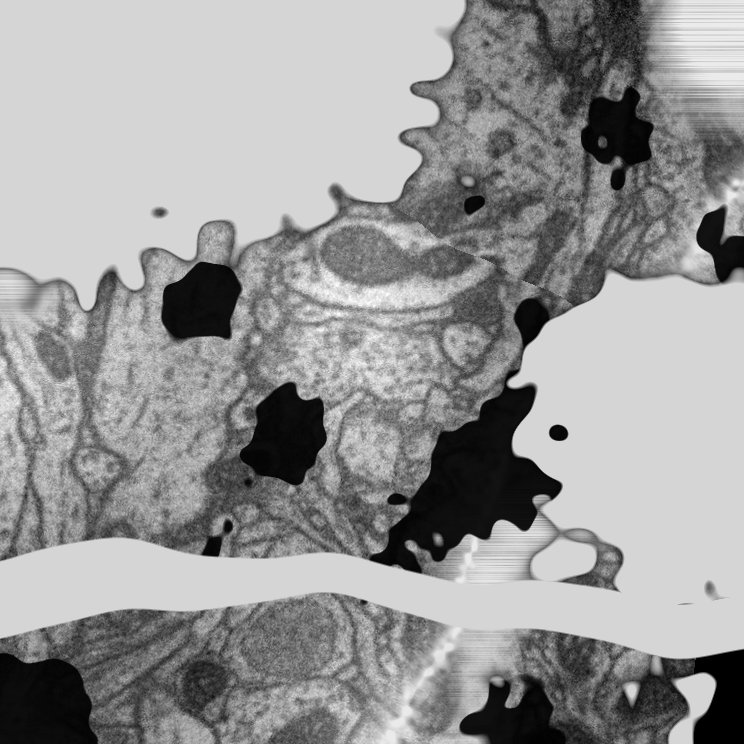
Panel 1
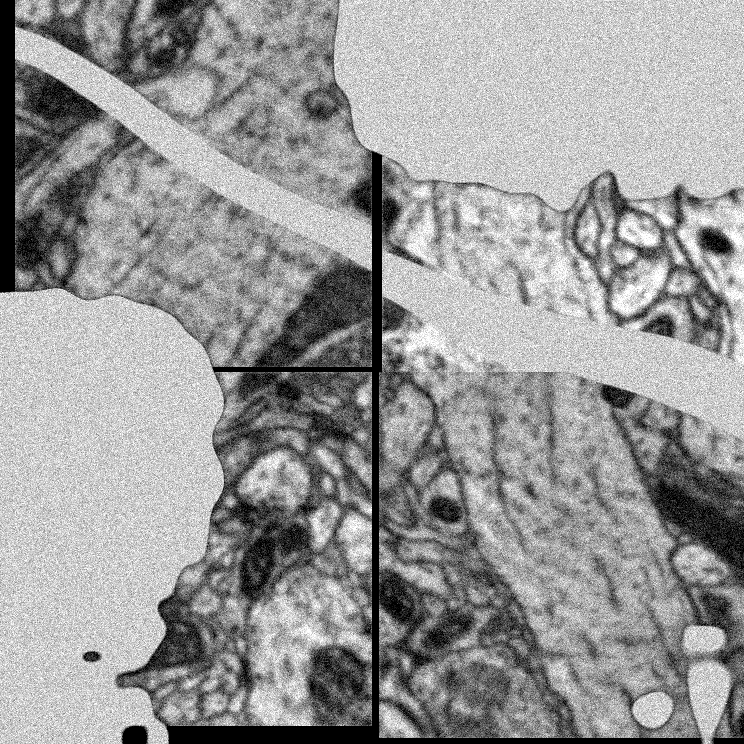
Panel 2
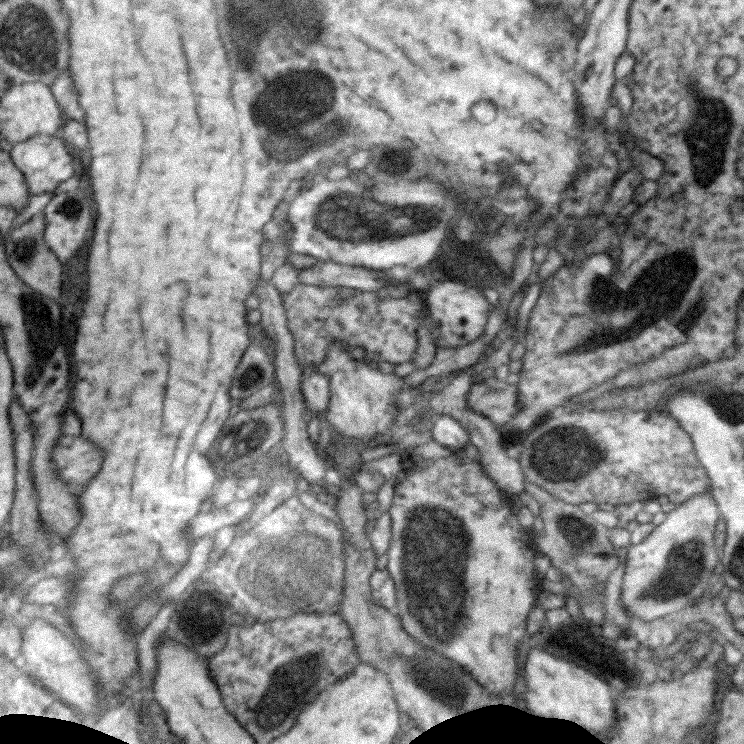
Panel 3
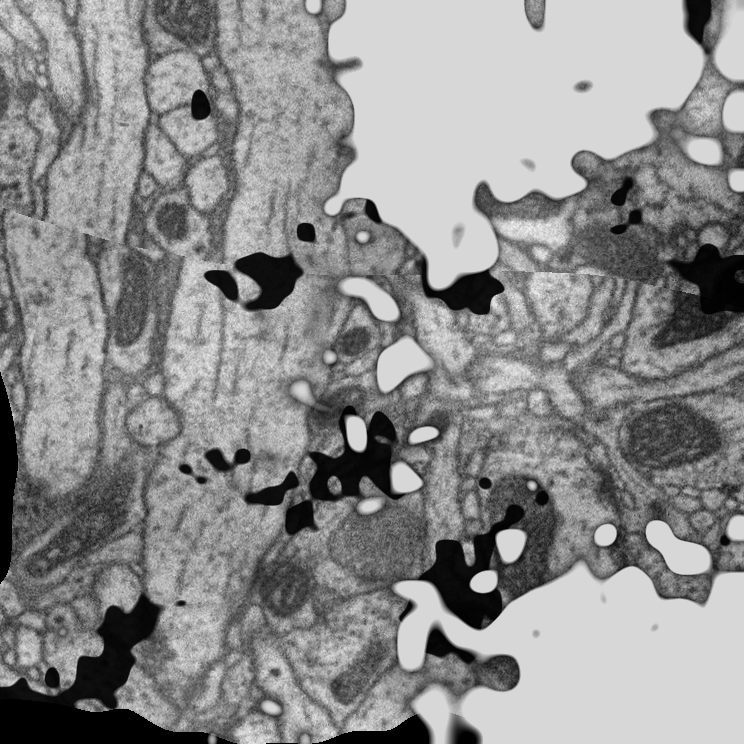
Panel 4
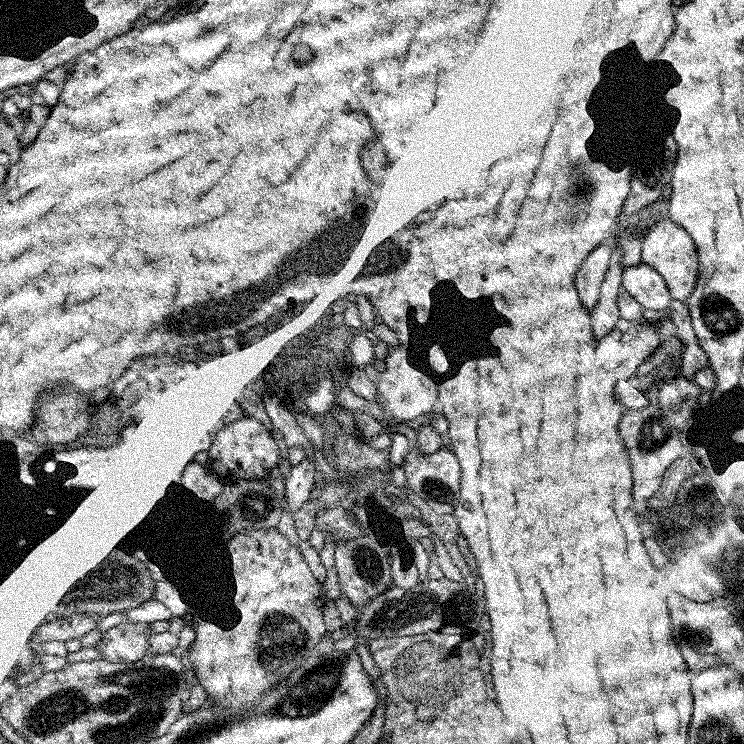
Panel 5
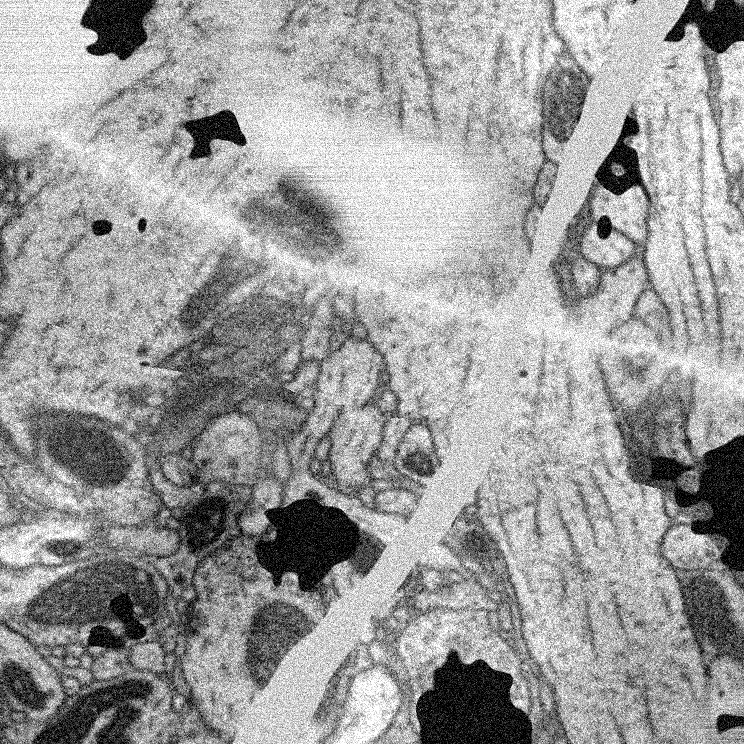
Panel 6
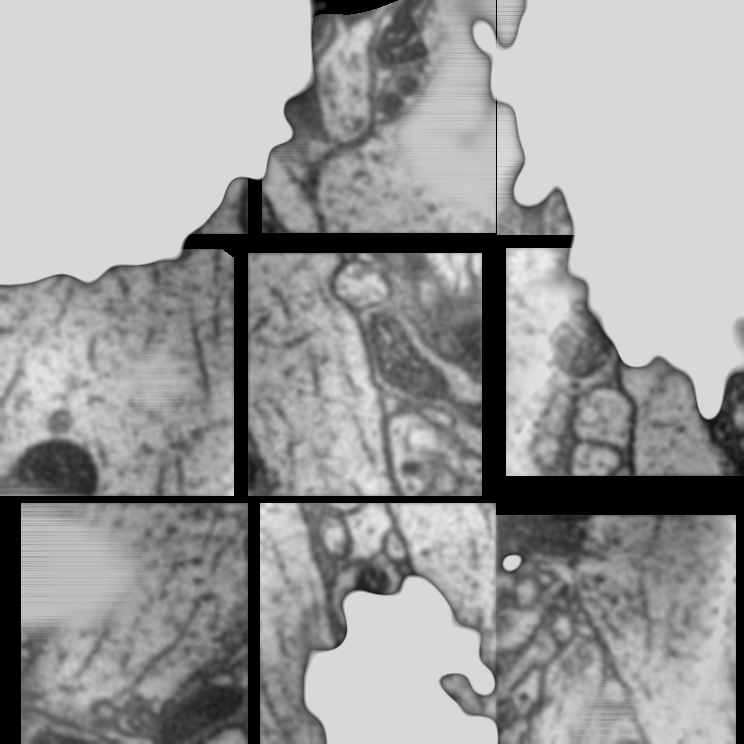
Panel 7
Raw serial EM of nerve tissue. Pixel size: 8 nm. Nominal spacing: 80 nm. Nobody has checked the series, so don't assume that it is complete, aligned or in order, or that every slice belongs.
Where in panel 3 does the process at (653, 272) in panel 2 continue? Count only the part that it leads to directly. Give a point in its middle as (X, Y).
(7, 188)

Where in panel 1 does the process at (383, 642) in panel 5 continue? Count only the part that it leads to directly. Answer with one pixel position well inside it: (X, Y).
(300, 630)

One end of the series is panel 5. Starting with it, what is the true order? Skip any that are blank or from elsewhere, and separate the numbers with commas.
5, 2, 6, 7, 4, 3, 1

